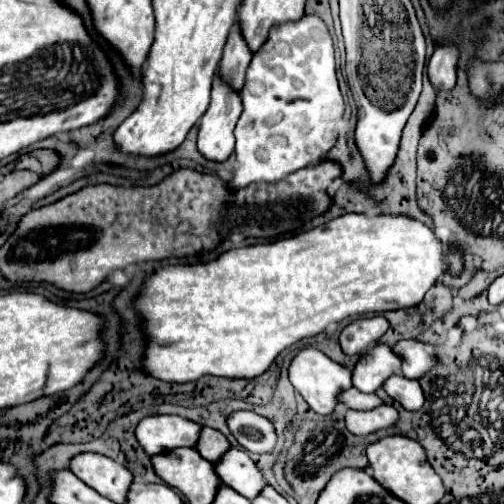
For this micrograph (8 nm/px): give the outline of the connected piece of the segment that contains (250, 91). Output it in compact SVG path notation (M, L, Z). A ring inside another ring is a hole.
M304 15L296 23L284 23L272 29L272 35L262 49L252 57L244 89L240 91L244 111L236 125L236 159L238 169L228 181L230 191L244 189L250 183L266 181L274 183L286 175L316 165L336 143L338 123L344 115L344 99L338 89L334 43L324 21L316 15Z

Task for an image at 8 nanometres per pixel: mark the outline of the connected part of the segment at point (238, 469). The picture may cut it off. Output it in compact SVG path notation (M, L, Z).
M230 449L216 461L216 475L224 485L232 487L234 491L240 491L240 495L250 501L266 485L256 463L240 449Z

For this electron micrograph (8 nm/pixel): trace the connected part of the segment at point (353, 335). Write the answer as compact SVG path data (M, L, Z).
M382 315L358 317L350 321L340 333L340 347L346 355L360 355L372 347L388 329L388 321Z

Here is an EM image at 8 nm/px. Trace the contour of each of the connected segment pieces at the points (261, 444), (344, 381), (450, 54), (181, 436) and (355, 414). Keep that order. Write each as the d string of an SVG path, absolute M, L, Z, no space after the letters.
M234 411L226 417L226 423L236 441L252 453L266 453L276 445L272 423L254 411Z
M304 347L296 353L296 357L292 359L292 363L288 367L288 377L290 377L290 383L294 385L294 389L304 397L304 401L320 415L330 415L338 407L336 395L340 391L352 387L350 369L332 361L330 357L326 357L316 347Z
M452 43L438 45L428 63L428 75L434 89L452 89L456 85L460 49Z
M152 415L136 425L136 441L148 455L158 455L176 447L194 447L198 431L200 425L188 419L176 415Z
M380 405L370 411L352 411L348 409L346 415L346 427L354 435L368 435L380 429L388 429L398 421L398 411L392 405Z

